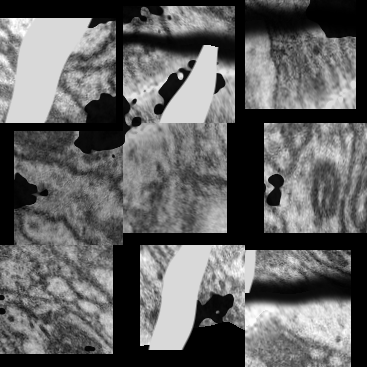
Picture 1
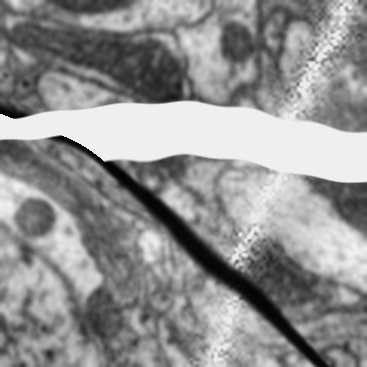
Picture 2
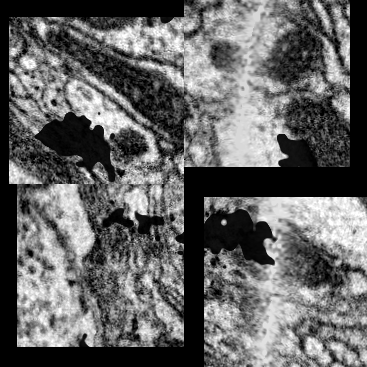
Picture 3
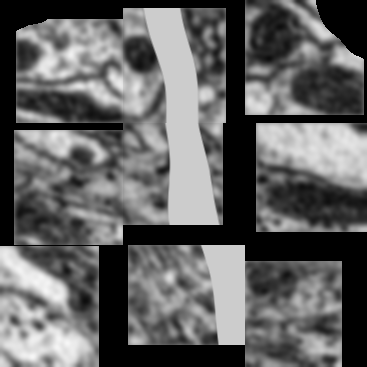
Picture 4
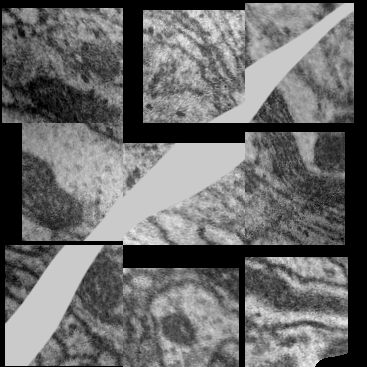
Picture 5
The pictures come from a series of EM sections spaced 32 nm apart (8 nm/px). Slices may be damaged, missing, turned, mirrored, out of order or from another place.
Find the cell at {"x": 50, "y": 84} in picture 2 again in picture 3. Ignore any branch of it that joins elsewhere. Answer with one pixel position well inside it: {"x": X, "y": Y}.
{"x": 105, "y": 118}

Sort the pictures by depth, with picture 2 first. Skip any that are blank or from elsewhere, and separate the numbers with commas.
2, 3, 4, 5, 1

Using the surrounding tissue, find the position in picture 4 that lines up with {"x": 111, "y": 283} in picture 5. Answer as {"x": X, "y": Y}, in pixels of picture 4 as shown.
{"x": 263, "y": 42}

